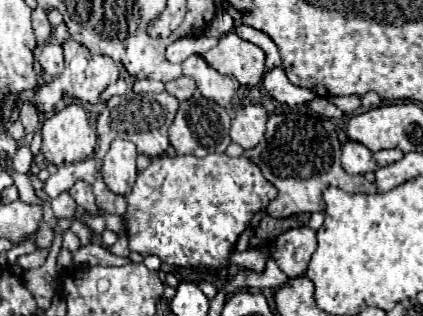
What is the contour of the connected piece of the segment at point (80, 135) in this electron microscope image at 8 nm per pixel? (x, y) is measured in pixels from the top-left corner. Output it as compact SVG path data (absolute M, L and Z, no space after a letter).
M68 104L42 124L42 154L50 164L62 166L64 162L80 162L94 154L96 130L90 126L86 110L80 104Z

